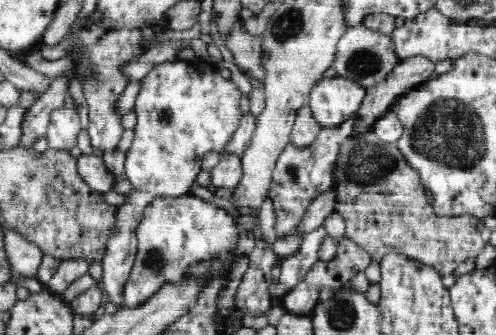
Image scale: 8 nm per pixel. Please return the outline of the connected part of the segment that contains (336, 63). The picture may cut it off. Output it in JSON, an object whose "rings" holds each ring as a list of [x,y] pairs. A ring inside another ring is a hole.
{"rings":[[[360,24],[349,26],[338,39],[335,46],[334,60],[331,64],[331,73],[345,76],[371,89],[382,82],[401,61],[396,54],[395,44],[390,34],[372,30]]]}

